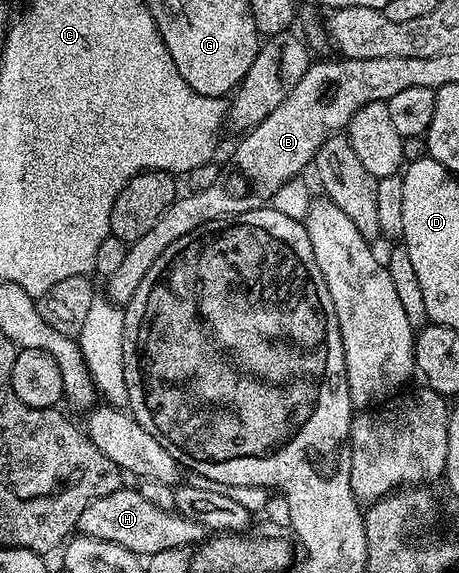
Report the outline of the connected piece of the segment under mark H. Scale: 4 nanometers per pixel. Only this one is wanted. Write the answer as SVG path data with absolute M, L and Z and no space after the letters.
M124 486L96 502L88 502L78 519L77 531L84 536L100 538L104 542L116 542L139 554L159 552L165 548L194 546L203 539L204 529L188 518L173 511L160 509L138 493L137 487Z

